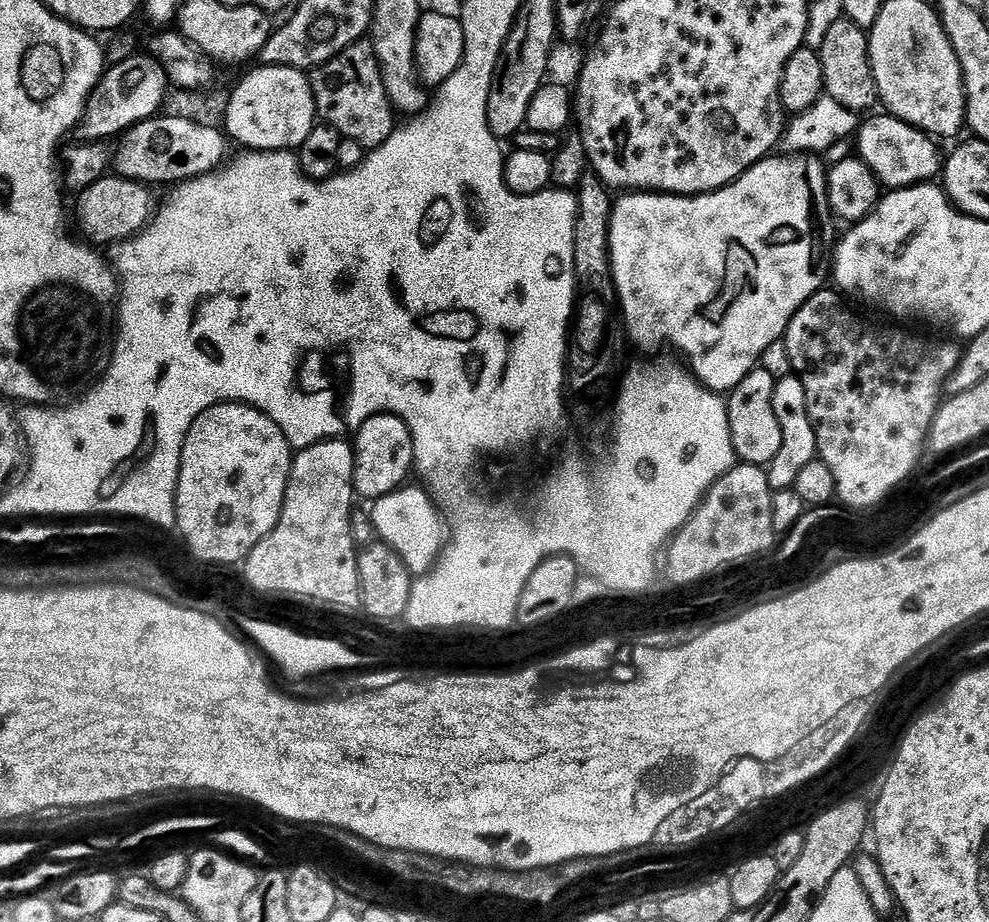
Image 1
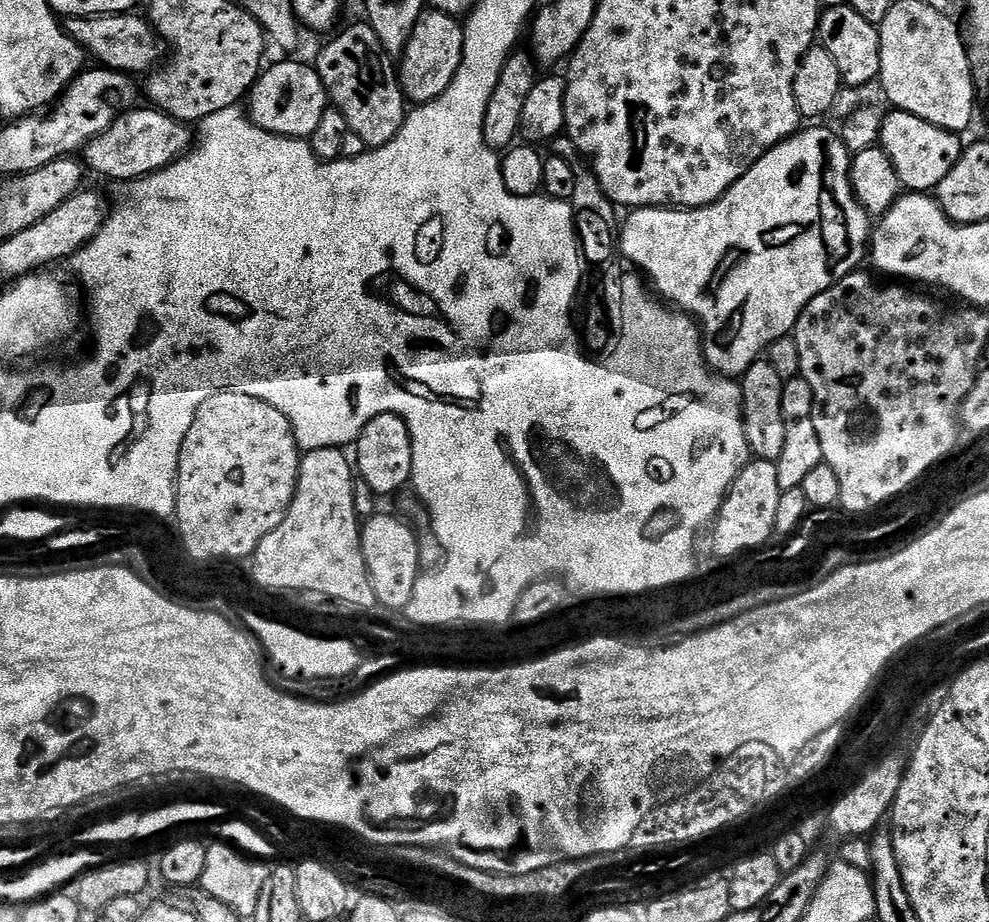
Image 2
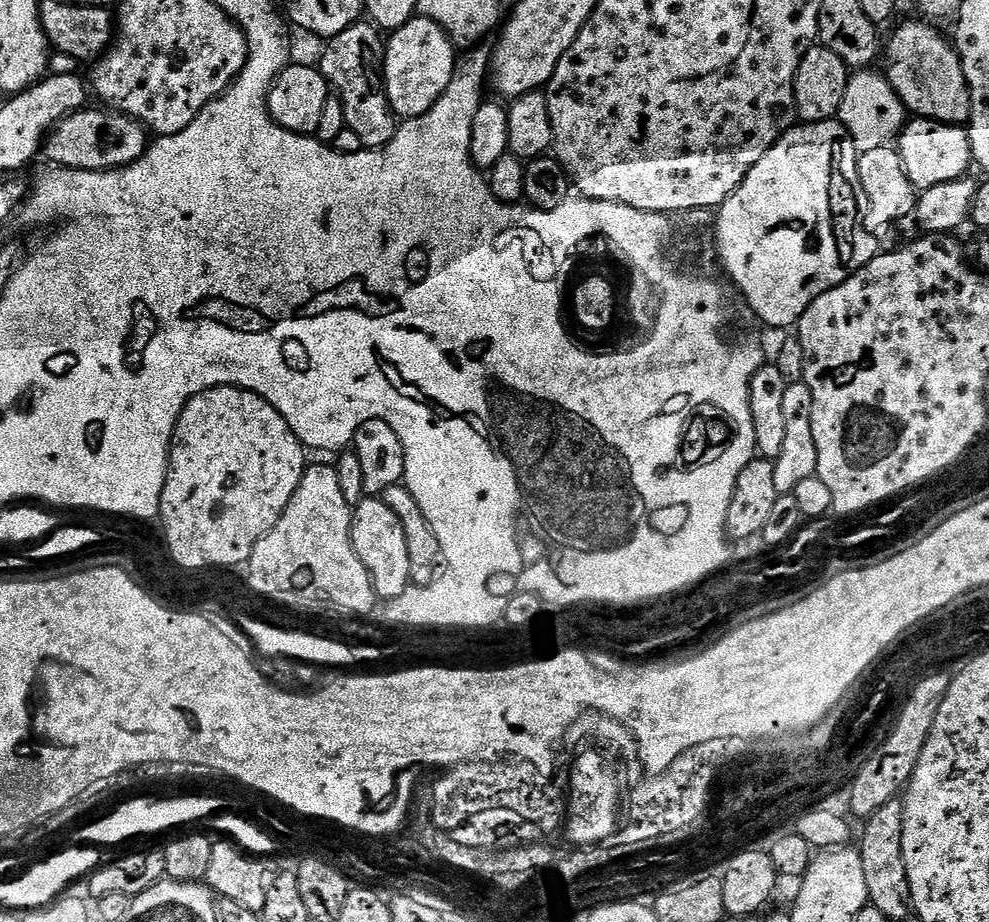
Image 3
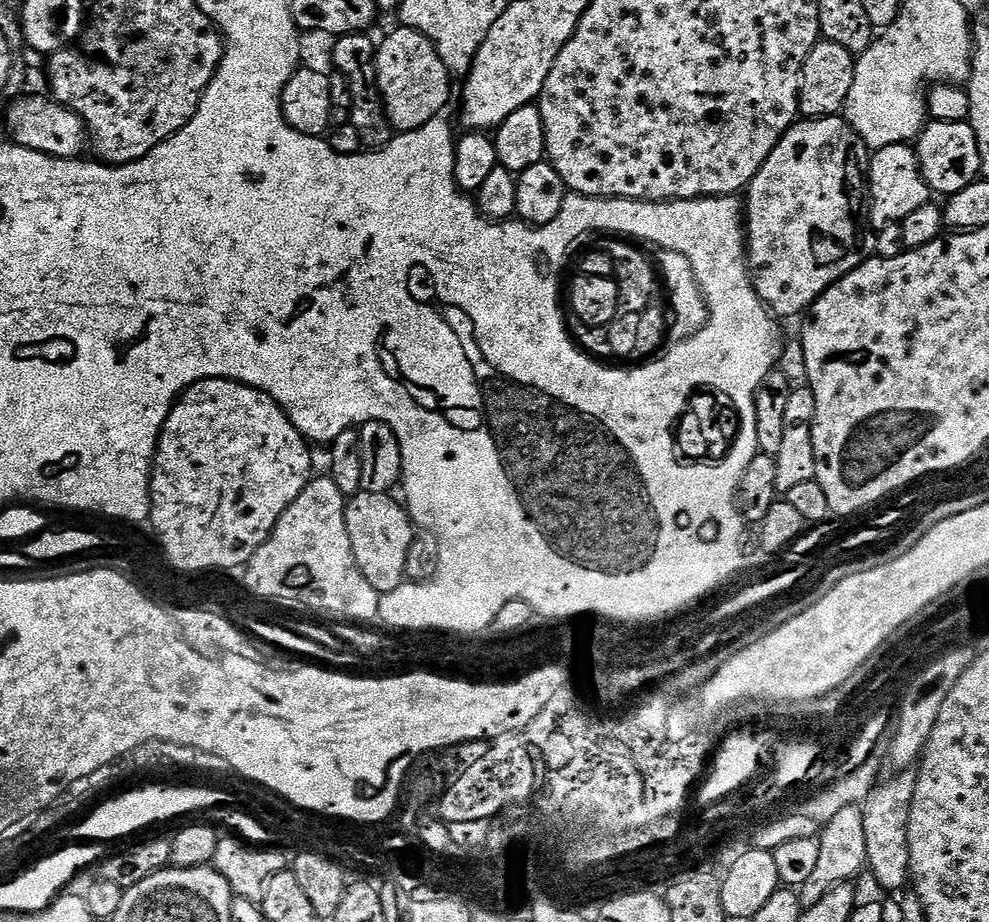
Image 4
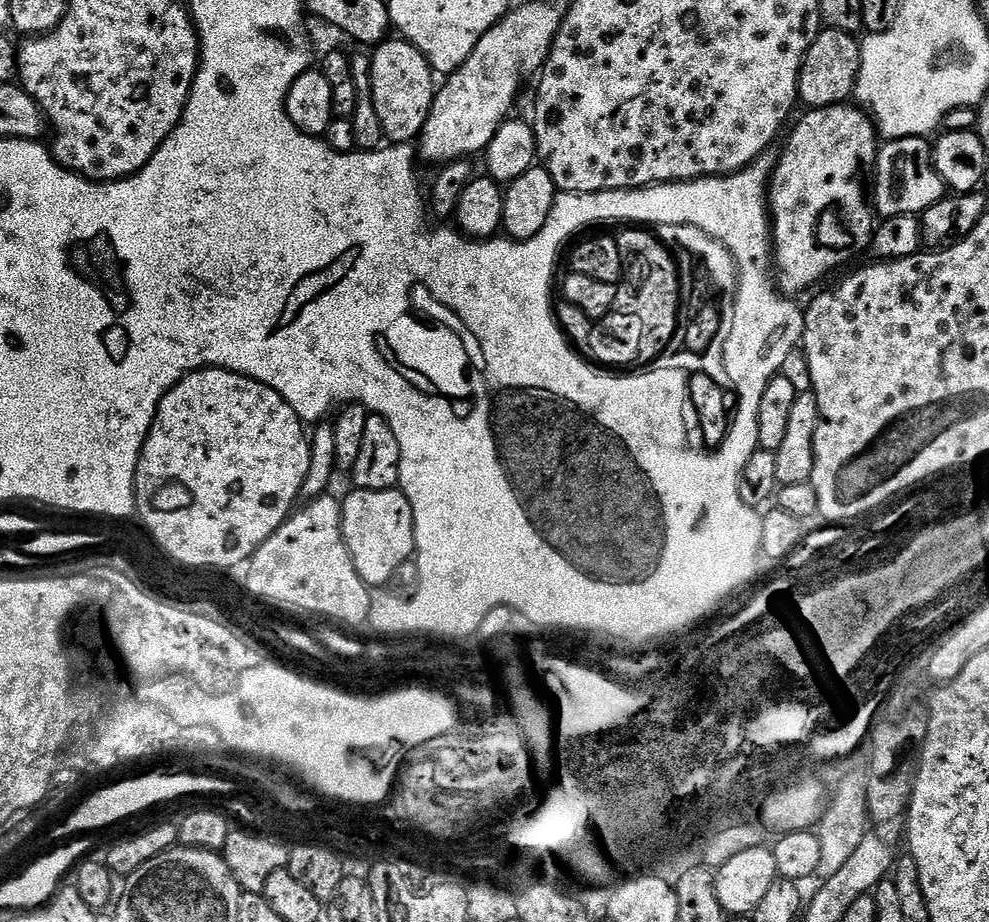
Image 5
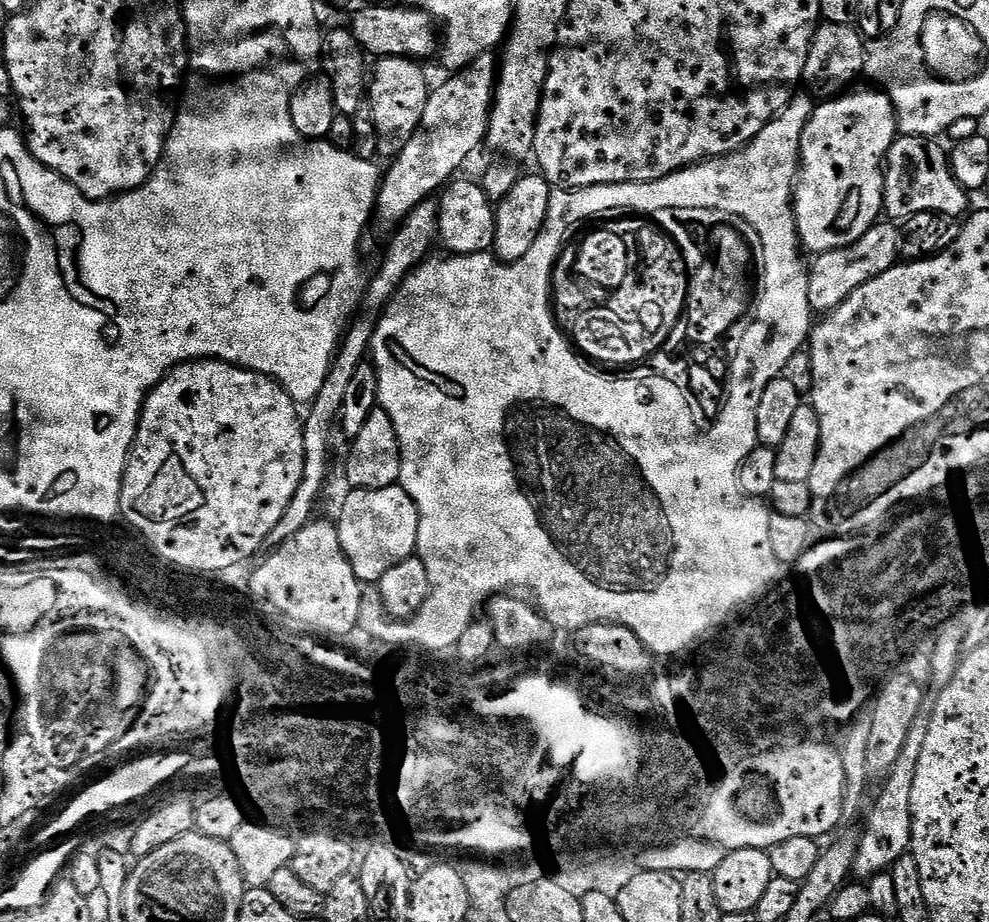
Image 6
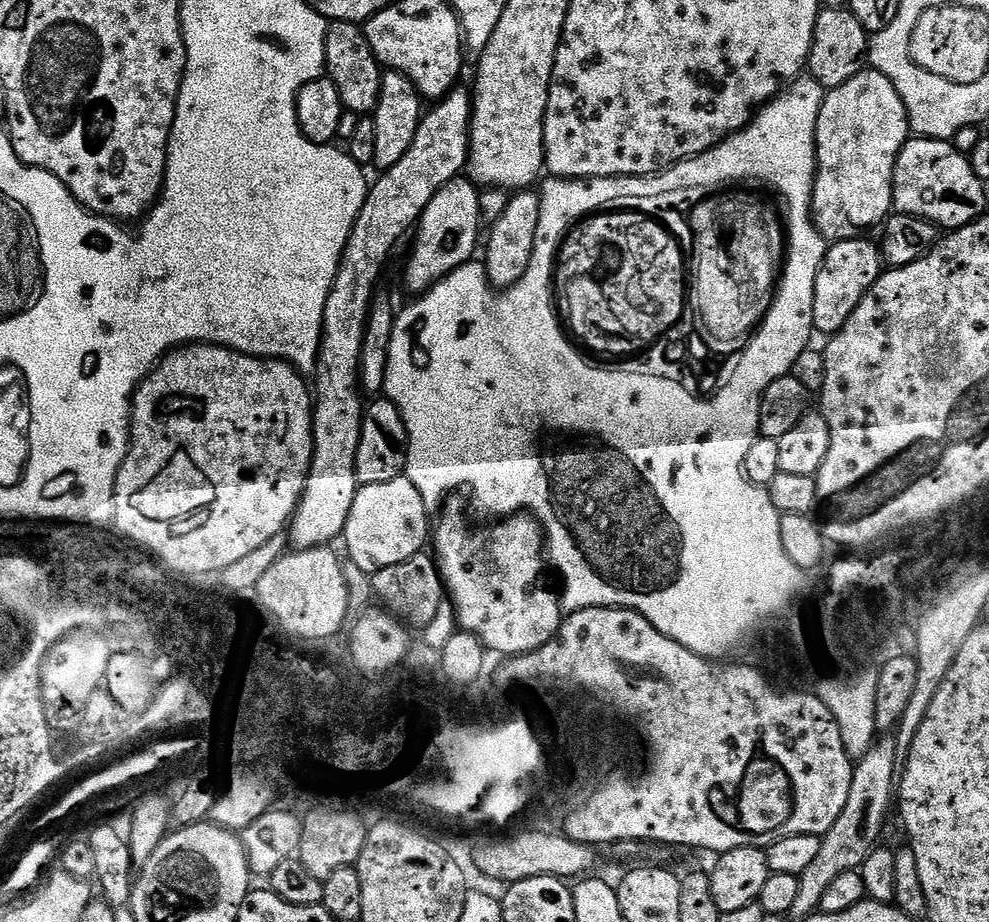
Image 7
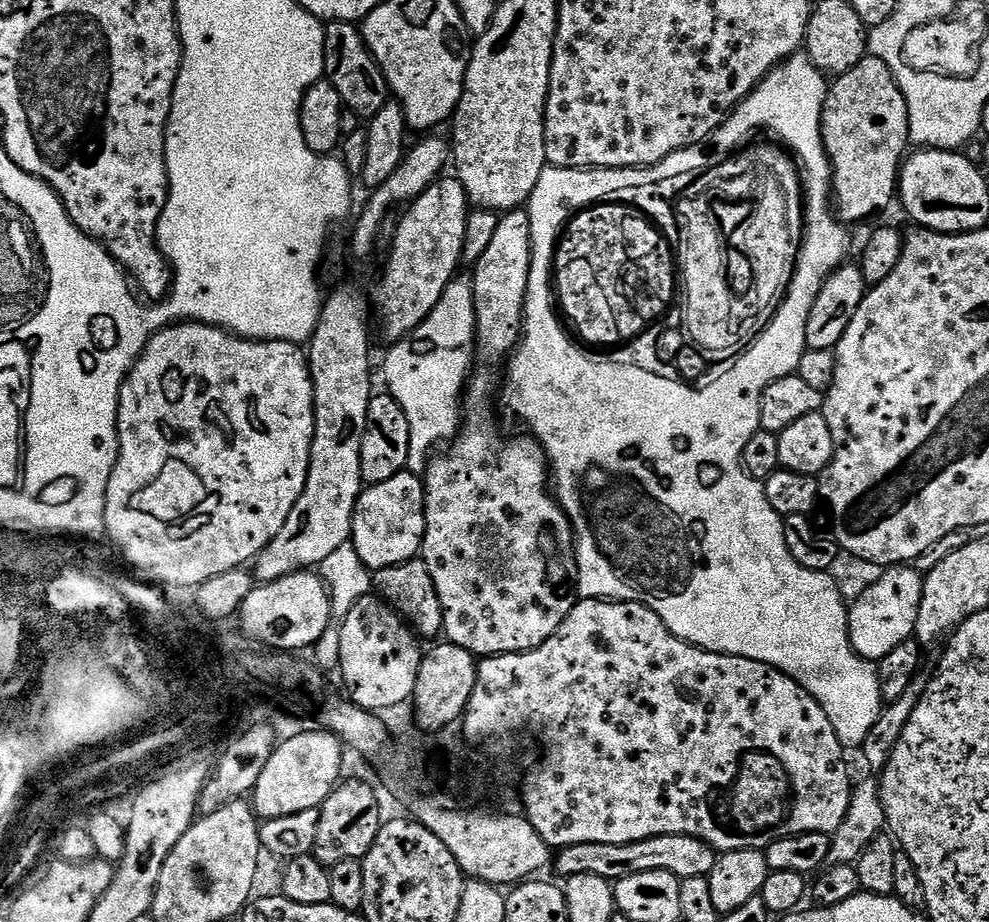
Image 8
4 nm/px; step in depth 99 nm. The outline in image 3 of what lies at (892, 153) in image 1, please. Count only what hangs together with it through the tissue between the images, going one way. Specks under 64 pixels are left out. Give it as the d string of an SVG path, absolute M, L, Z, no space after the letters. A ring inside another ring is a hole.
M909 119L900 131L898 151L910 182L918 190L942 186L942 182L963 180L969 175L968 168L973 167L967 127L944 124L941 120Z

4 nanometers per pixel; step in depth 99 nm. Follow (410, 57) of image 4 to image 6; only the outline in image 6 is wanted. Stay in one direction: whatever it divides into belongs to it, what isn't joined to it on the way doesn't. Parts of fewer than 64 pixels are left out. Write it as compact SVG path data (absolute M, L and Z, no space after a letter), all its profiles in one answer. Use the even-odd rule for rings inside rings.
M386 56L377 59L371 69L366 104L372 110L376 151L381 157L394 158L406 150L406 142L414 138L414 130L418 130L418 122L422 122L422 110L426 110L430 83L420 68L423 67L407 56Z

